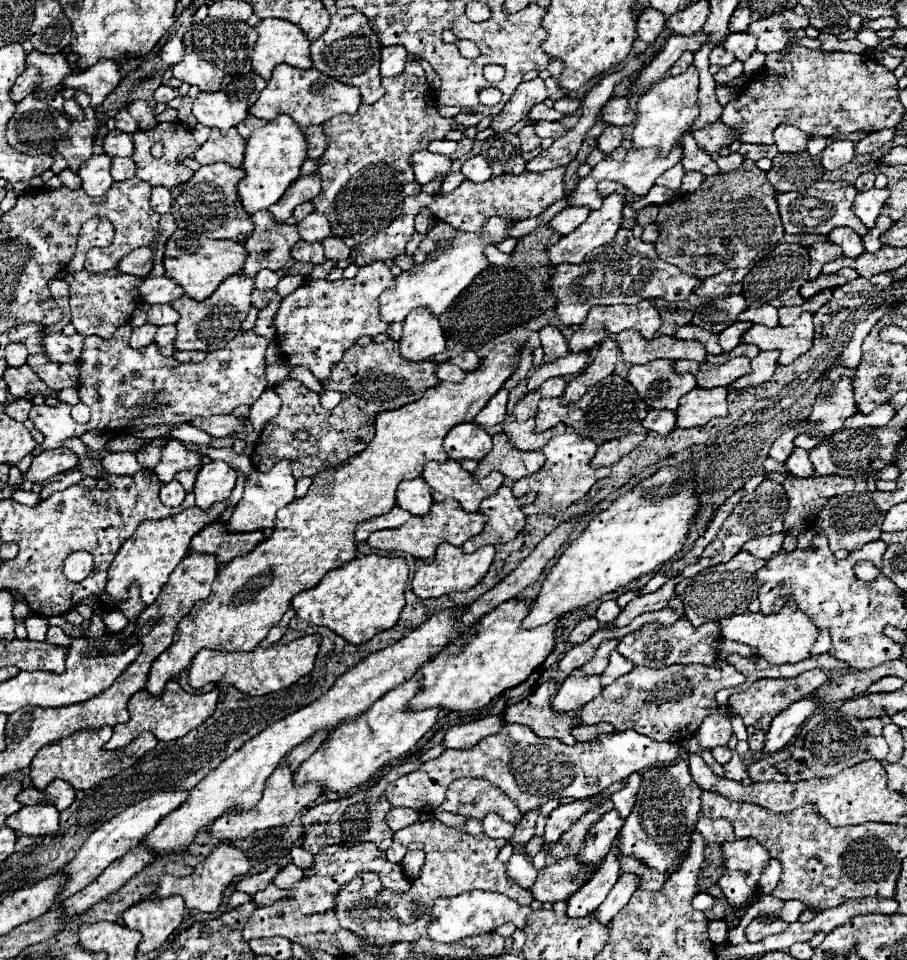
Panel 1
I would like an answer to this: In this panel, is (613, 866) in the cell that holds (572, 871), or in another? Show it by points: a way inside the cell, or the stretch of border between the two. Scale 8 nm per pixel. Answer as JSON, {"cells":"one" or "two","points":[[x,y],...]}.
{"cells":"two","points":[[566,901],[590,880],[599,870],[599,867]]}

